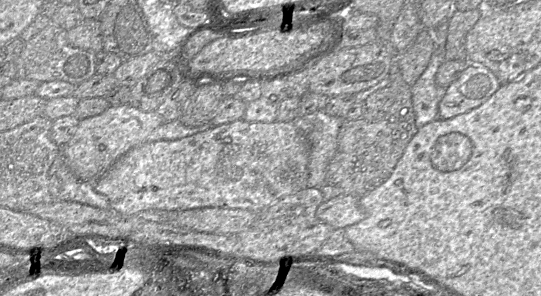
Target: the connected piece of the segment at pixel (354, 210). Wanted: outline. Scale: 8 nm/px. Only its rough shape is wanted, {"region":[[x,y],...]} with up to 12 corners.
{"region":[[358,197],[324,200],[316,216],[334,229],[365,218]]}

